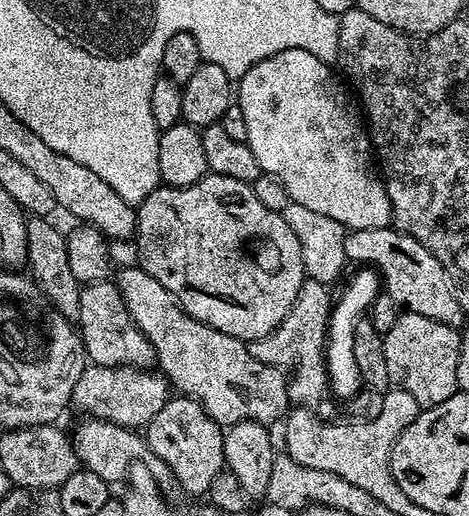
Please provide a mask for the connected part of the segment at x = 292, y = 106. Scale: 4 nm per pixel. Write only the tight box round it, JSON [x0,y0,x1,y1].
[235,49,393,231]

